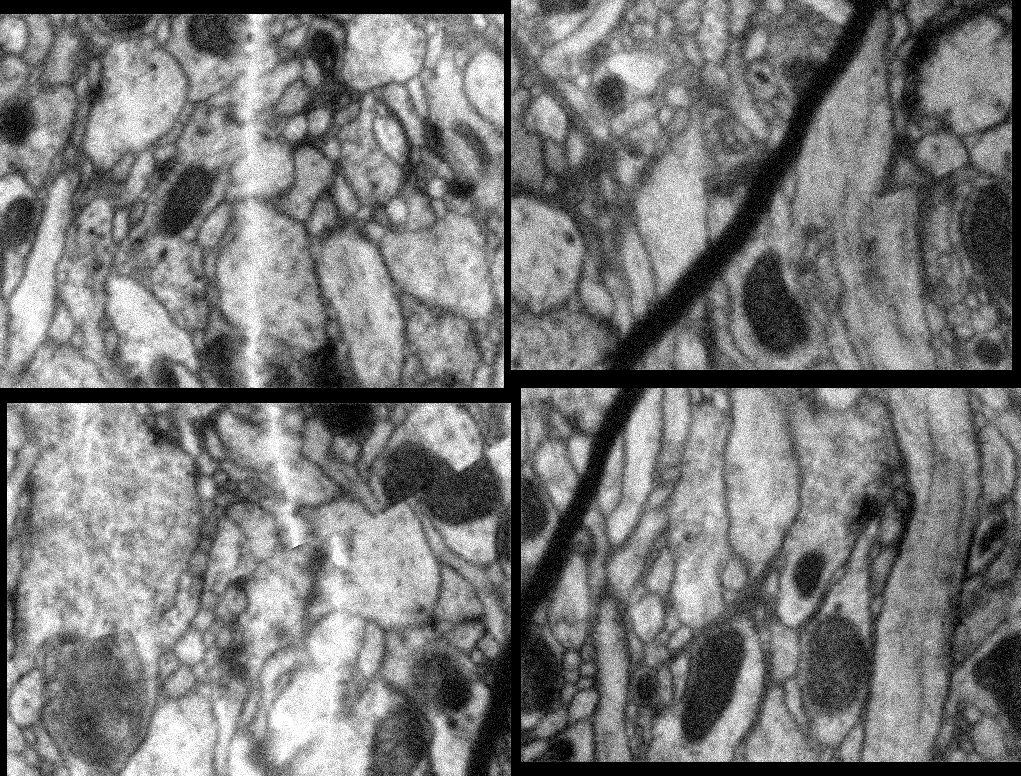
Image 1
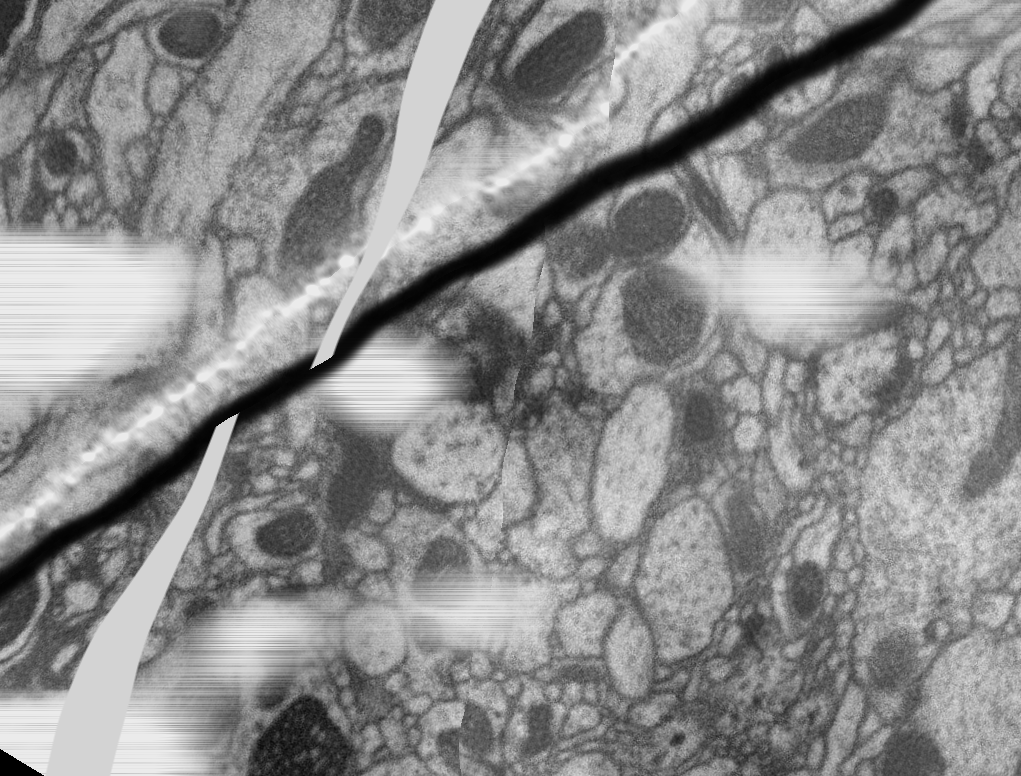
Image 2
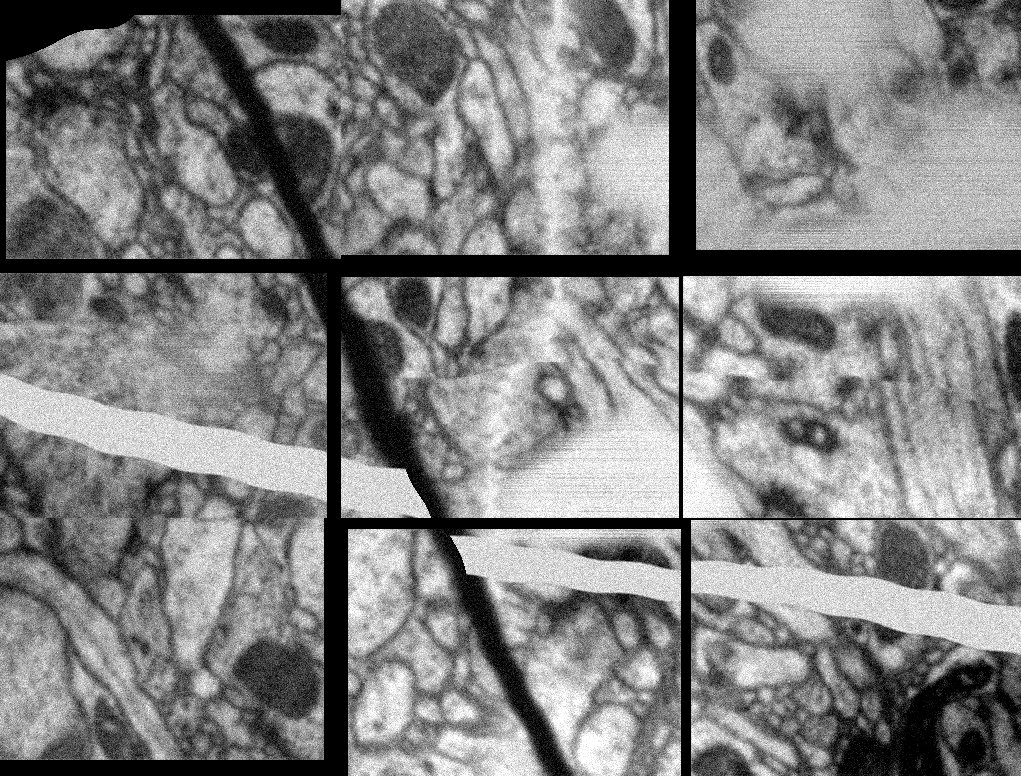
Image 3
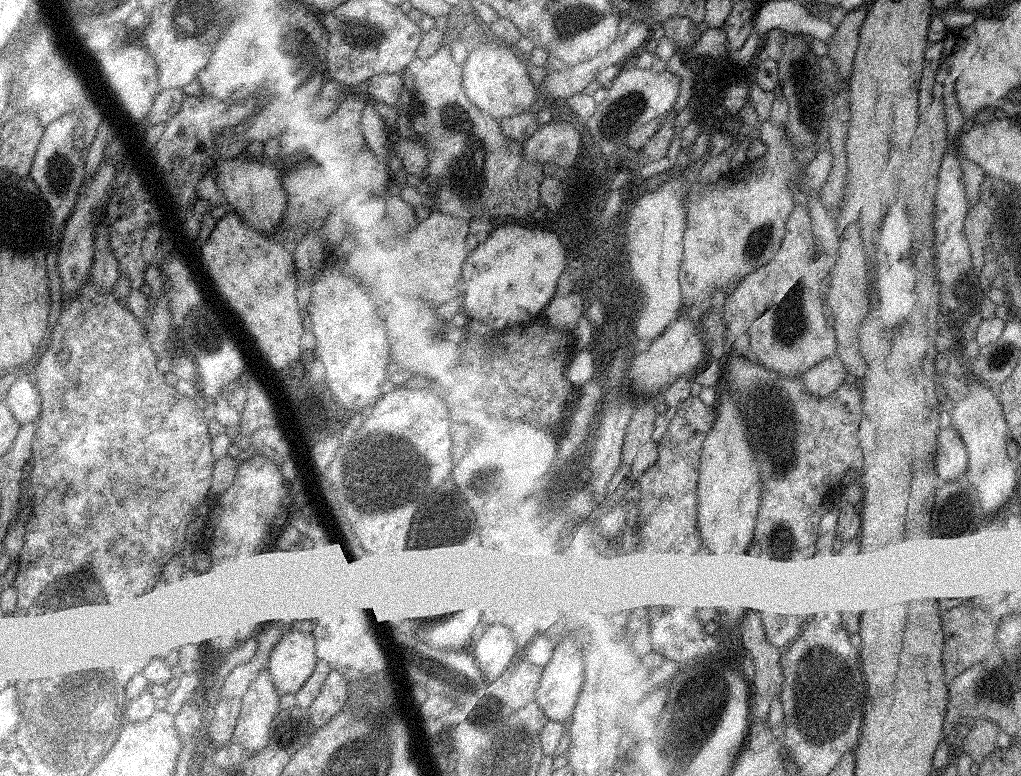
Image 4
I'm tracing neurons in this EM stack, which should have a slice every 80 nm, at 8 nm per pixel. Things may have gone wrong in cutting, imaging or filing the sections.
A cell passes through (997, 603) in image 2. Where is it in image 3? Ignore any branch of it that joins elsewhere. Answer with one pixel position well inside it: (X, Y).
(7, 532)

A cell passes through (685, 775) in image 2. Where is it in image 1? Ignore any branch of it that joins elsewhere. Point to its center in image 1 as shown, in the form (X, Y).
(145, 165)

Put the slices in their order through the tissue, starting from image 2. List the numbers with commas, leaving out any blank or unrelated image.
2, 4, 1, 3

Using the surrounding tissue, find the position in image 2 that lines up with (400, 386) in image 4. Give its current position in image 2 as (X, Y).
(608, 400)

